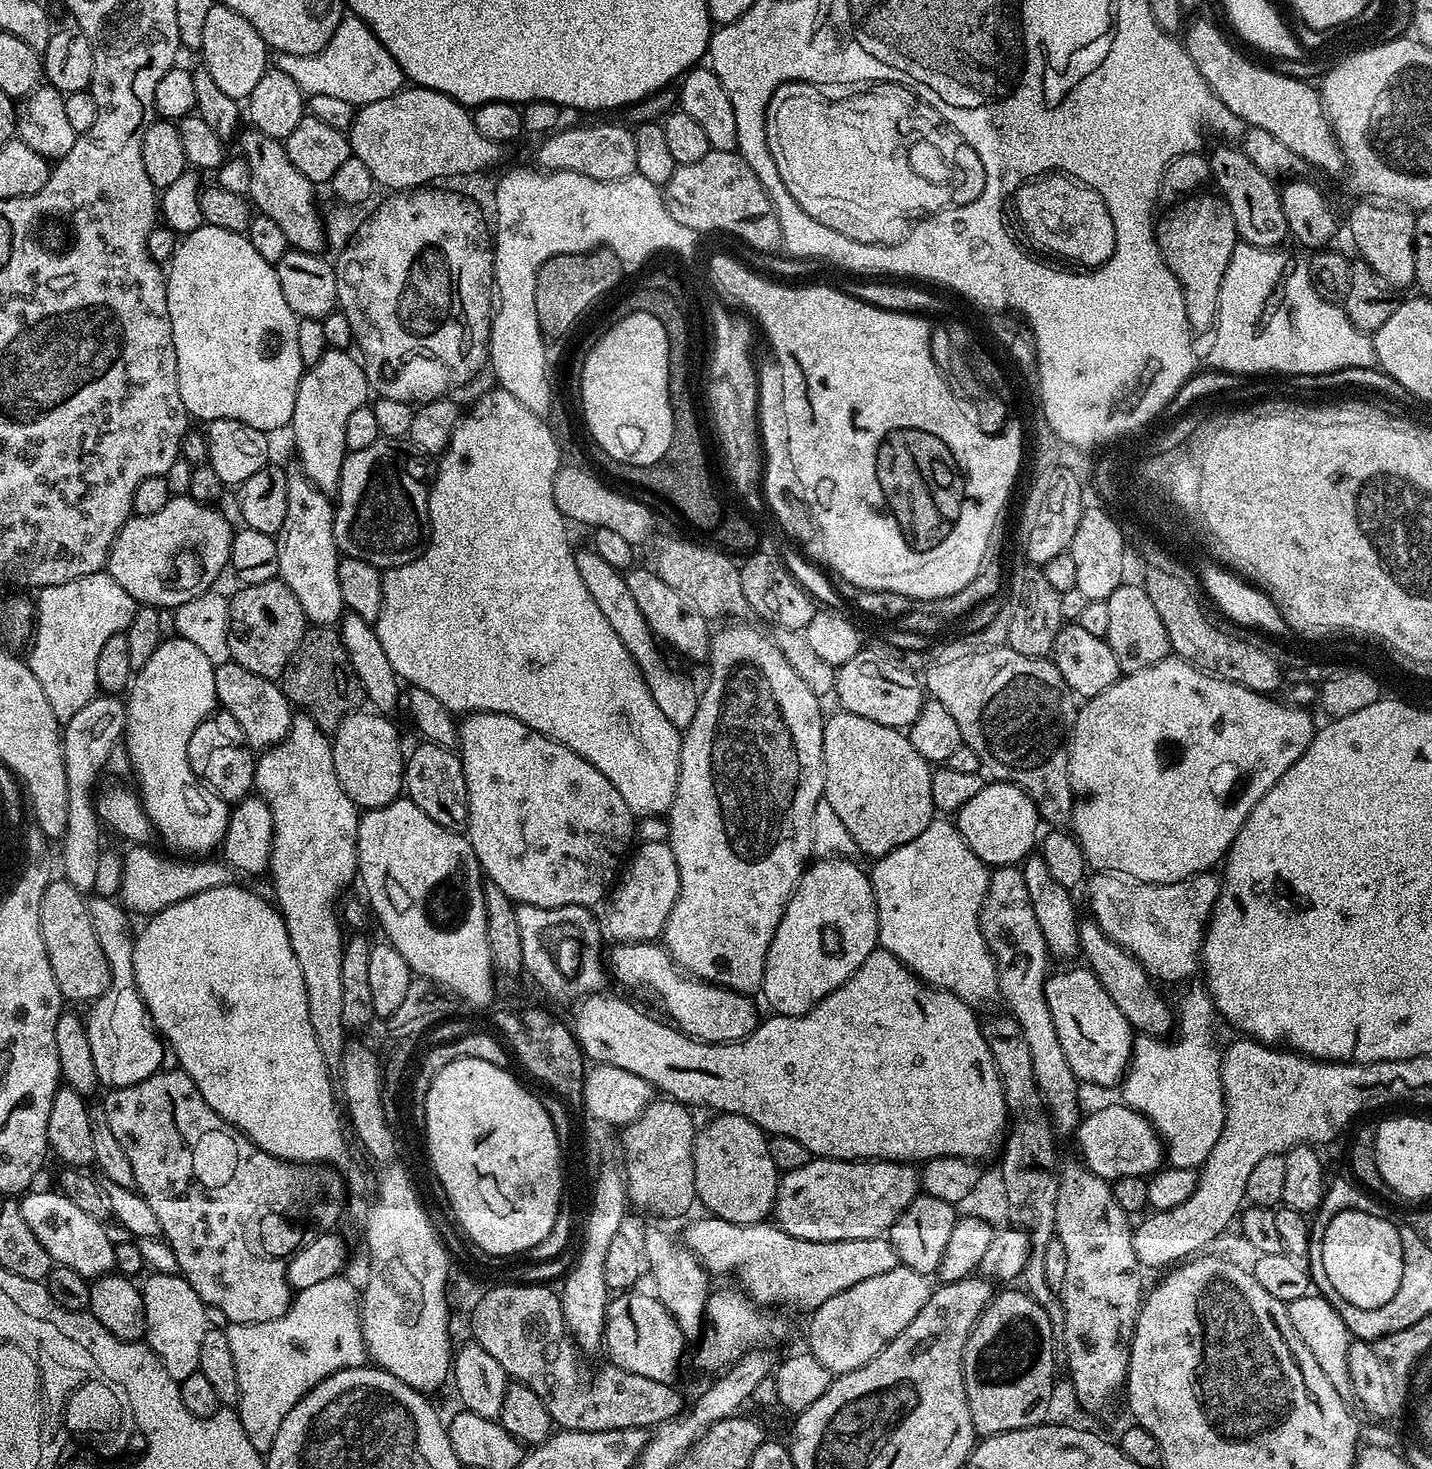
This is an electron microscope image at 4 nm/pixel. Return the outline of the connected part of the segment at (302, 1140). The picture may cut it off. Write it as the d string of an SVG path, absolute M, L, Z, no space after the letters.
M234 883L234 884L232 884L232 885L224 885L224 886L218 886L218 887L217 887L217 888L216 888L216 889L210 889L210 890L204 890L204 891L202 891L202 892L201 892L201 893L198 893L198 894L194 894L194 896L193 896L193 897L188 897L188 898L186 898L186 899L185 899L185 900L184 900L184 901L180 901L180 902L174 902L174 904L173 904L173 905L170 905L170 906L166 906L166 908L165 908L165 909L163 909L163 910L162 910L162 911L161 911L161 912L156 912L156 913L154 913L154 914L152 914L152 915L149 915L149 916L148 916L148 917L147 917L147 920L146 920L146 922L148 922L148 925L146 925L146 926L145 926L145 928L144 928L144 929L142 929L142 930L141 930L141 928L140 928L140 929L139 929L139 931L137 931L137 932L136 932L136 933L135 933L135 940L134 940L134 942L133 942L133 966L134 966L134 978L135 978L135 979L136 979L136 982L137 982L137 989L138 989L138 991L139 991L139 992L140 992L140 994L141 994L141 997L142 997L142 999L143 999L143 1000L144 1000L144 1002L145 1002L145 1006L146 1006L146 1010L147 1010L147 1011L148 1011L148 1012L149 1012L149 1018L150 1018L150 1020L151 1020L151 1021L152 1021L152 1023L153 1023L153 1025L154 1025L154 1027L155 1027L155 1030L156 1030L156 1032L158 1032L158 1033L159 1033L159 1035L160 1035L160 1036L161 1036L161 1037L163 1037L163 1039L164 1039L164 1040L165 1040L165 1041L166 1041L166 1044L167 1044L167 1047L169 1047L169 1048L172 1048L172 1049L173 1049L173 1050L174 1050L174 1054L178 1054L178 1062L179 1062L179 1063L180 1063L180 1066L179 1066L179 1071L181 1071L181 1072L184 1072L184 1073L185 1073L185 1074L186 1074L186 1075L187 1075L187 1076L188 1076L188 1077L190 1077L190 1079L191 1079L191 1080L192 1080L192 1081L193 1081L193 1082L194 1082L194 1086L198 1086L198 1094L202 1094L202 1098L206 1098L206 1102L207 1102L207 1103L208 1103L208 1105L209 1105L209 1106L210 1106L210 1110L214 1110L214 1111L215 1111L215 1112L217 1112L217 1114L219 1114L219 1115L220 1115L220 1116L221 1116L221 1118L222 1118L222 1119L223 1119L223 1120L225 1120L225 1121L226 1121L226 1122L230 1122L230 1123L231 1123L231 1124L232 1124L232 1125L233 1125L233 1126L234 1126L234 1127L236 1127L236 1128L237 1128L237 1130L239 1130L239 1131L240 1131L240 1132L241 1132L241 1133L242 1133L242 1134L246 1134L246 1135L247 1135L247 1136L249 1136L249 1138L250 1138L250 1139L251 1139L251 1140L253 1140L253 1142L254 1142L254 1143L256 1143L256 1145L258 1145L258 1146L259 1146L259 1147L260 1147L260 1148L261 1148L261 1150L263 1150L263 1151L264 1151L264 1152L265 1152L265 1153L266 1153L266 1154L270 1154L270 1155L271 1155L271 1156L277 1156L277 1158L278 1158L278 1159L279 1159L279 1160L291 1160L291 1161L292 1161L292 1163L293 1163L293 1164L310 1164L310 1165L313 1165L313 1166L340 1166L340 1165L343 1165L343 1164L344 1164L344 1163L345 1163L345 1161L347 1161L347 1160L348 1160L348 1159L349 1159L349 1157L348 1157L348 1158L347 1158L347 1156L348 1156L348 1144L347 1144L347 1142L346 1142L346 1141L344 1141L344 1132L343 1132L343 1130L342 1130L342 1129L340 1129L340 1120L341 1120L341 1124L342 1124L342 1112L341 1112L341 1109L340 1109L340 1108L339 1108L339 1107L338 1107L338 1096L337 1096L337 1093L336 1093L336 1096L335 1096L335 1094L334 1094L334 1093L332 1093L332 1082L333 1082L333 1086L334 1086L334 1080L333 1080L333 1077L332 1077L332 1080L331 1080L331 1078L330 1078L330 1077L328 1077L328 1075L330 1075L330 1069L329 1069L329 1066L328 1066L328 1063L326 1063L326 1061L325 1061L325 1060L324 1060L324 1055L323 1055L323 1054L322 1054L322 1050L318 1050L318 1038L314 1038L314 1026L310 1026L310 1006L309 1006L309 1005L308 1005L308 1003L307 1003L307 1002L306 1002L306 982L305 982L305 981L304 981L304 979L303 979L303 978L302 978L302 966L298 966L298 958L294 958L294 946L290 946L290 934L289 934L289 933L288 933L288 931L287 931L287 930L286 930L286 922L285 922L285 921L284 921L284 917L283 917L283 916L281 916L281 914L280 914L280 910L279 910L279 907L277 907L277 905L276 905L276 904L275 904L275 903L272 903L272 902L269 902L269 904L267 904L267 902L266 902L266 901L264 901L264 900L263 900L263 898L262 898L262 897L260 897L260 896L259 896L259 894L258 894L258 893L256 893L256 892L251 892L251 891L254 891L254 890L253 890L253 889L252 889L252 888L251 888L251 887L248 887L248 886L241 886L241 885L240 885L240 884L239 884L239 883Z

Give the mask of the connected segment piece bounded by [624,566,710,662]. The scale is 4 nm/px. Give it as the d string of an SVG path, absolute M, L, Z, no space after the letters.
M633 566L627 569L624 581L630 588L634 602L638 602L638 610L642 610L642 618L646 618L648 629L656 635L657 641L665 645L668 643L678 655L685 656L688 660L707 661L710 632L709 629L704 629L705 618L698 614L691 600L678 594L674 586L666 586L666 582L662 582L662 578L651 567Z

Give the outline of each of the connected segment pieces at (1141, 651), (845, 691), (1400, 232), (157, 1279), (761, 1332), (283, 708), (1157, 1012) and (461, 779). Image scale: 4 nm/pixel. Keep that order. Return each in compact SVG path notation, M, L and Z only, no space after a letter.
M1125 582L1110 594L1110 630L1106 637L1110 650L1114 650L1114 658L1118 658L1121 673L1146 670L1146 666L1154 666L1154 662L1162 662L1172 652L1170 638L1166 634L1166 626L1162 626L1162 618L1158 618L1158 610L1154 610L1154 602L1150 602L1150 594L1139 583Z
M868 646L861 647L860 652L854 654L854 658L850 658L850 662L836 668L834 700L840 703L837 705L843 711L858 714L858 718L870 718L870 722L878 722L882 726L907 730L912 727L913 722L916 721L918 714L924 709L926 703L926 692L922 687L921 677L917 673L896 665L889 655L883 651L880 652L875 652Z
M1368 200L1358 202L1360 203L1353 206L1348 216L1348 226L1358 250L1357 255L1393 289L1401 290L1400 288L1408 285L1412 286L1416 278L1415 215L1404 208L1385 206Z
M179 1273L173 1274L154 1274L146 1282L143 1281L141 1292L143 1294L143 1306L146 1311L147 1330L145 1341L157 1358L163 1362L166 1372L177 1382L185 1380L190 1374L199 1371L198 1362L199 1347L202 1342L202 1335L210 1326L206 1321L208 1314L207 1307L198 1298L194 1288Z
M718 1286L713 1287L711 1292L708 1295L708 1301L705 1306L705 1316L704 1316L704 1327L703 1327L703 1335L700 1336L698 1343L695 1345L696 1348L696 1364L701 1368L704 1372L716 1372L712 1374L720 1374L725 1370L732 1367L732 1365L737 1364L740 1359L746 1355L746 1353L751 1352L753 1350L763 1349L765 1346L772 1346L768 1344L772 1344L775 1340L784 1340L788 1336L788 1324L783 1320L780 1316L775 1316L775 1311L765 1310L763 1307L757 1306L756 1303L752 1300L749 1300L747 1296L744 1295L743 1291L739 1287L731 1286L732 1288L718 1288Z
M229 662L215 665L214 690L217 705L228 712L230 718L238 722L238 726L242 726L242 734L246 734L246 742L253 750L273 748L286 738L292 725L294 708L284 697L284 691L280 689L277 681L267 680L258 674L250 674L246 666Z
M1090 918L1083 919L1079 926L1080 951L1087 967L1106 987L1107 994L1113 998L1118 1010L1131 1027L1141 1035L1157 1038L1167 1037L1174 1028L1174 1014L1172 1014L1164 999L1156 992L1151 977L1137 959L1128 954L1110 939L1096 922Z
M420 742L416 749L409 751L404 765L404 792L407 799L413 800L422 810L422 814L430 814L438 826L442 826L451 832L463 833L468 827L468 791L466 790L466 778L462 770L462 762L459 755L453 749L443 748L437 744Z

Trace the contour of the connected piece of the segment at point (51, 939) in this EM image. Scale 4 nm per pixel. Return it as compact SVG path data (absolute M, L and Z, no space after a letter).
M51 879L42 894L42 906L38 906L38 918L42 930L42 942L46 942L46 954L50 958L50 970L54 970L54 982L58 982L60 995L68 1002L72 1000L96 1001L106 991L111 981L111 974L106 955L103 954L98 944L98 935L94 934L85 893L75 889L66 879Z

